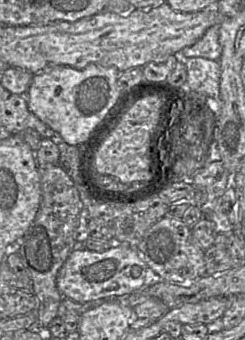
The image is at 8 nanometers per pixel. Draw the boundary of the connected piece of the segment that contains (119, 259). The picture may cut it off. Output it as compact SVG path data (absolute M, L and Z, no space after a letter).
M114 244L104 252L75 247L57 276L57 288L64 298L86 303L109 297L128 296L143 288L148 265L136 248Z

